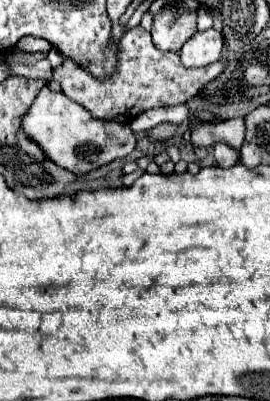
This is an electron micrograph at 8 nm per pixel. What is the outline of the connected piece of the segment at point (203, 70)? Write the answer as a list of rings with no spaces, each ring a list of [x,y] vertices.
[[[139,25],[123,35],[117,49],[119,49],[117,71],[105,79],[89,75],[85,69],[77,67],[71,59],[65,59],[65,65],[55,69],[59,71],[55,75],[55,81],[60,83],[62,92],[67,97],[85,107],[93,117],[117,123],[131,123],[139,113],[153,107],[185,103],[207,81],[217,77],[225,65],[225,58],[222,57],[213,65],[187,69],[179,61],[177,53],[159,53],[159,49],[155,49],[155,45],[151,43],[151,33],[147,33]]]

